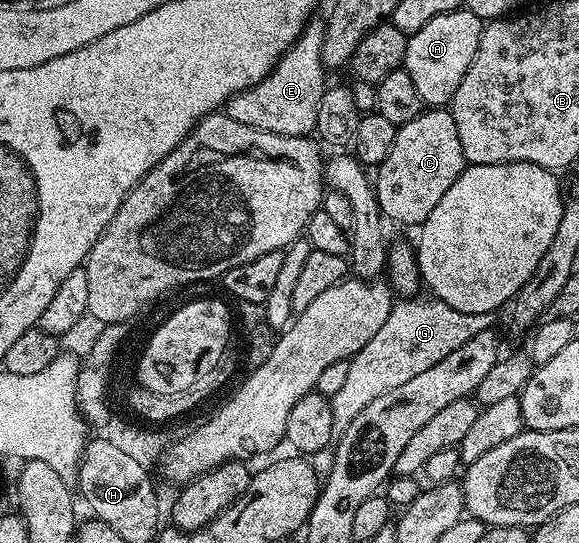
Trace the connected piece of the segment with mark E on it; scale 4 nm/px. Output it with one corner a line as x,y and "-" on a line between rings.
313,18
305,24
300,36
288,47
288,52
262,78
262,82
255,84
253,88
248,88
232,97
226,105
226,114
234,118
234,122
242,122
242,126
254,126
254,130
266,130
270,134
279,136
307,136
315,133
316,123
318,122
318,105
322,102
322,94
326,87
324,75
326,69
322,58
322,42
324,41
325,21
319,18

